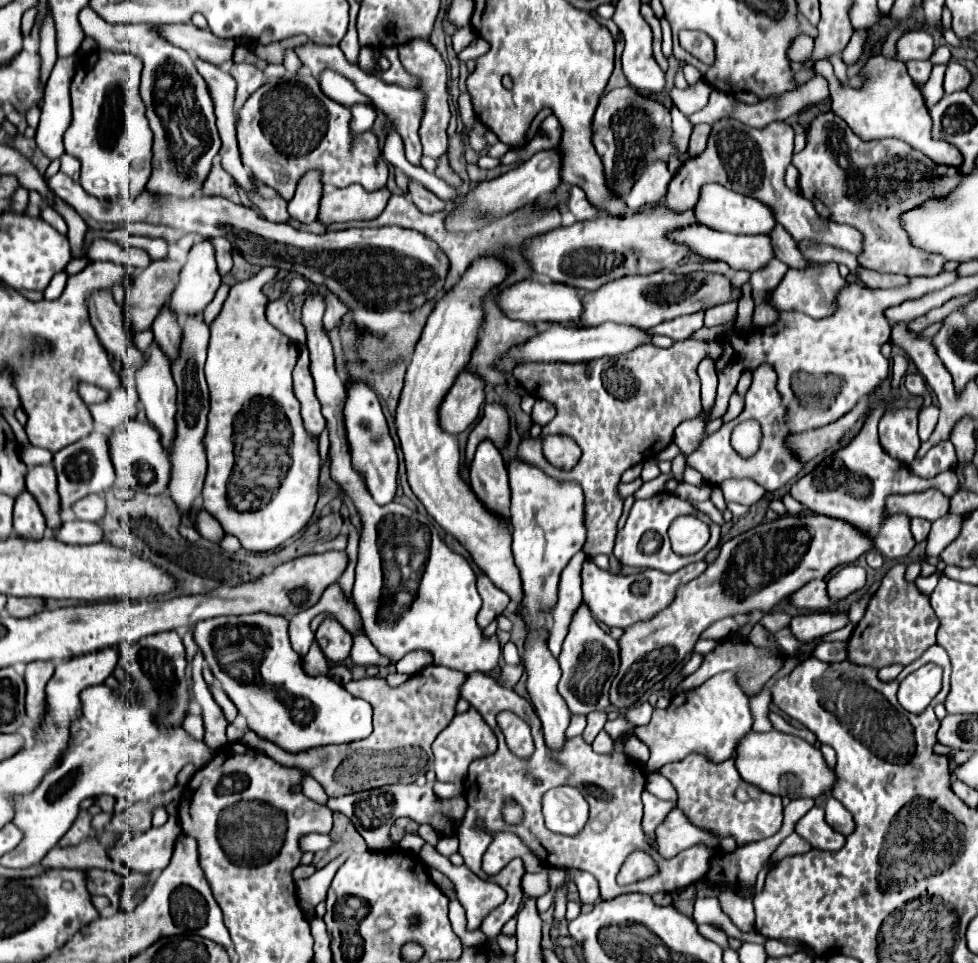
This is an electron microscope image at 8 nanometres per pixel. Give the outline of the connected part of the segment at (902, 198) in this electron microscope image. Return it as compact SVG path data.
M834 112L818 114L810 122L808 130L808 144L802 152L794 154L792 164L798 168L800 178L798 186L804 198L808 198L816 212L820 216L828 216L830 220L836 220L838 224L848 224L856 228L864 236L864 252L858 256L860 264L870 270L878 272L892 272L892 274L904 274L908 278L914 276L936 276L942 270L944 258L938 254L926 254L920 248L914 248L908 240L908 236L900 228L900 212L916 208L932 198L944 198L948 196L960 182L958 170L954 166L944 166L932 162L928 156L924 156L918 150L912 150L906 142L900 140L874 140L864 142L860 140L840 116Z

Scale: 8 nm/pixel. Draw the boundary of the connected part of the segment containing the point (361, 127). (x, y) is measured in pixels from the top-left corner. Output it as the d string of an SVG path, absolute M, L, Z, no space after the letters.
M356 104L350 108L352 112L352 124L350 124L350 130L352 130L352 136L360 134L360 132L366 132L372 128L374 120L376 120L376 112L366 106L366 104Z

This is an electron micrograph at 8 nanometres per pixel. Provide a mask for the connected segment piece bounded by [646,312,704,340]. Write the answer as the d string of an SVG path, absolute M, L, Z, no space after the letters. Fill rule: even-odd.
M696 312L692 316L680 316L680 318L672 320L672 322L658 324L656 328L650 328L646 332L648 334L662 334L662 336L668 336L672 340L684 340L692 332L702 328L702 320L704 320L704 312Z

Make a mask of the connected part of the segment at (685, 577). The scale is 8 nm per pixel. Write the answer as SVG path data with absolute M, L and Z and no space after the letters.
M586 560L582 568L582 592L584 592L584 602L592 610L592 614L604 622L606 626L620 626L628 628L636 622L650 620L656 616L656 612L664 610L672 600L674 592L678 586L697 578L707 568L705 560L688 564L684 568L674 572L674 574L664 574L660 570L644 570L634 576L614 576L610 572L600 570L594 562Z

